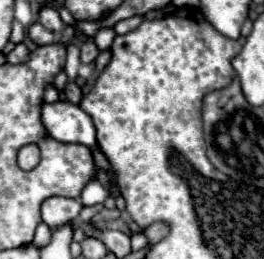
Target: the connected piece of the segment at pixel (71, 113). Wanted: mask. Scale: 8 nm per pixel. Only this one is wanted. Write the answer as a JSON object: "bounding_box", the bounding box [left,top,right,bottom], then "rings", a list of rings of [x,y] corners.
{"bounding_box":[42,101,96,145],"rings":[[[70,101],[44,103],[42,123],[56,141],[96,145],[96,129],[90,115]]]}

